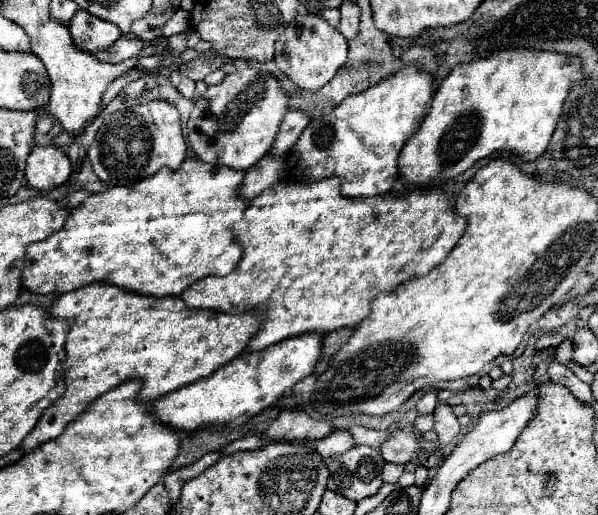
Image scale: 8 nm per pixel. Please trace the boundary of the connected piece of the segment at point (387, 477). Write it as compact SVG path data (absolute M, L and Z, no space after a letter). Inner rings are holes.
M385 463L381 475L383 475L383 481L385 481L385 483L397 483L397 479L403 475L403 465Z

